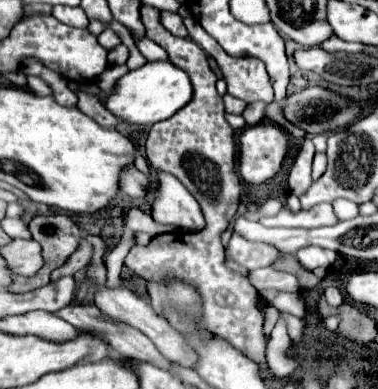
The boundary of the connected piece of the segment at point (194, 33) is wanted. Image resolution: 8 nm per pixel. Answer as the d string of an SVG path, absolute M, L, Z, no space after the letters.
M187 18L185 20L185 28L189 32L189 38L195 40L207 54L211 54L211 58L215 58L225 82L227 82L227 94L243 100L243 102L273 102L273 86L271 86L271 80L267 76L267 70L265 70L265 64L259 60L259 58L251 58L251 56L243 56L243 58L233 58L229 56L203 28L199 22L195 22L193 18Z

